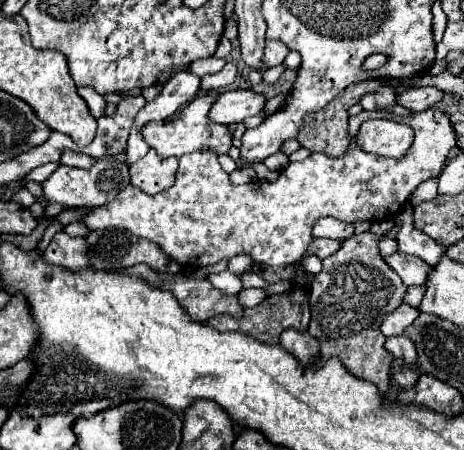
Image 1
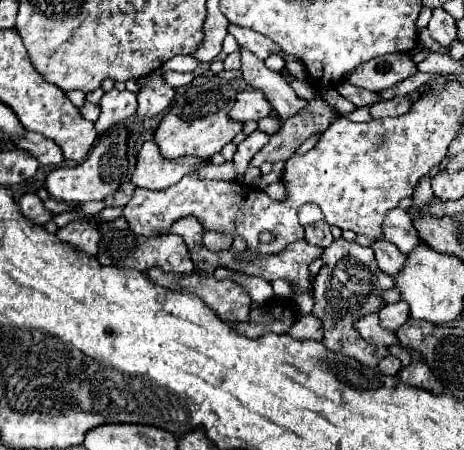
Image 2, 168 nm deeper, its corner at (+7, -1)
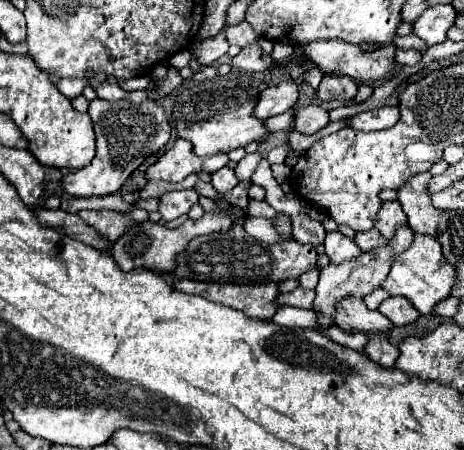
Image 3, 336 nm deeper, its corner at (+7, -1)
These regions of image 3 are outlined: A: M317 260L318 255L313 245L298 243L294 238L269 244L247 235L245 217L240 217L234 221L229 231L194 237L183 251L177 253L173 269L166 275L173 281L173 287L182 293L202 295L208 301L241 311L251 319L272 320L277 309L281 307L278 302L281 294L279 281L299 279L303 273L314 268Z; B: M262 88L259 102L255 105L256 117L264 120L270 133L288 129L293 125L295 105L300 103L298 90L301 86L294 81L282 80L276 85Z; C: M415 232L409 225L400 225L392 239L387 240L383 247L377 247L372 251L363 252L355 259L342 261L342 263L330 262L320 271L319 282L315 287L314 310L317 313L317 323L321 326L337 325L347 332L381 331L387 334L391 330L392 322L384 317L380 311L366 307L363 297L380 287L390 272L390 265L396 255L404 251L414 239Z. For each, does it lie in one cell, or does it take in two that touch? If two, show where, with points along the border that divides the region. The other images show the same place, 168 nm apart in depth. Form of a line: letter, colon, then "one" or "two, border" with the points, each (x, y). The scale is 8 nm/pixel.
A: two, border (173, 281), (176, 278), (182, 278), (201, 282), (211, 281), (236, 284), (278, 282)
B: two, border (294, 108), (292, 106), (264, 120)
C: two, border (362, 298), (355, 295), (342, 296), (334, 304), (334, 324)

